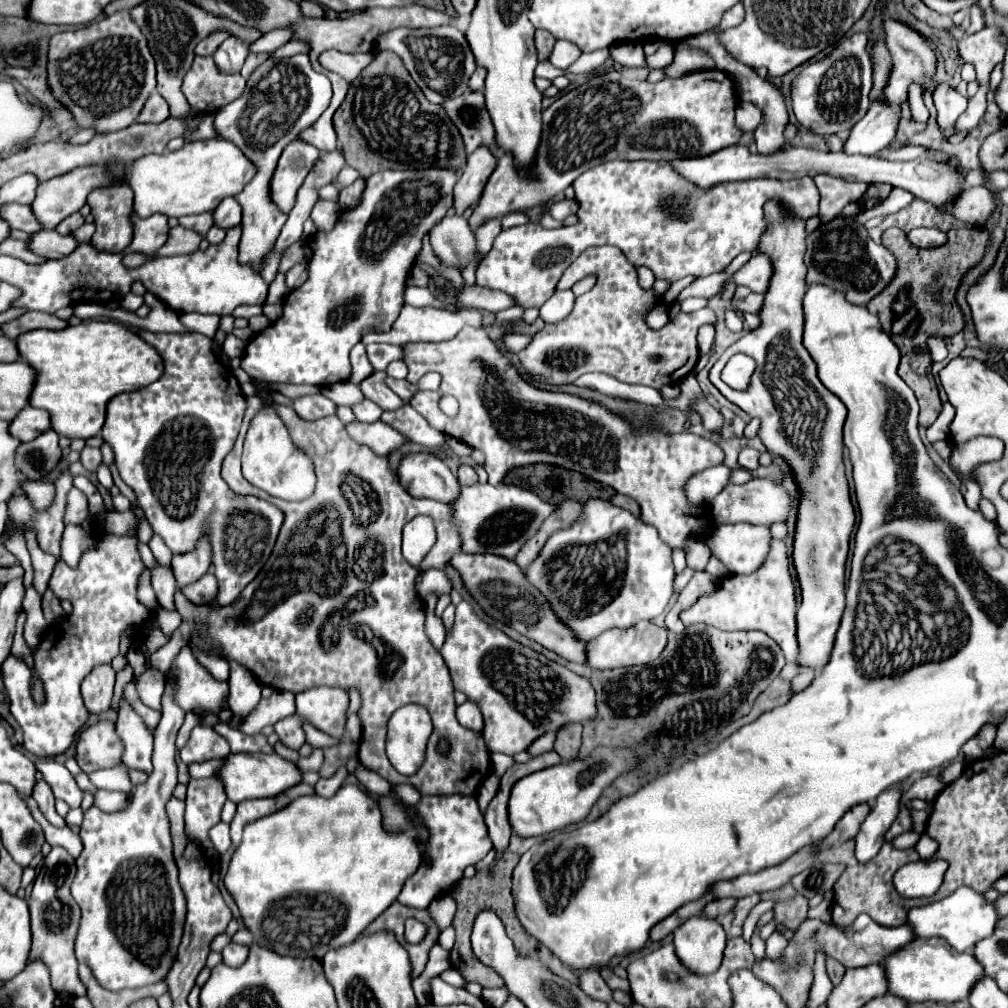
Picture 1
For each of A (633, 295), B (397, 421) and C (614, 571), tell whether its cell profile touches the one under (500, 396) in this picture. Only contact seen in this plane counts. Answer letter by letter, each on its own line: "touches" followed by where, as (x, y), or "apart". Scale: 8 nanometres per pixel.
A: touches (528, 376)
B: touches (427, 420)
C: touches (657, 532)

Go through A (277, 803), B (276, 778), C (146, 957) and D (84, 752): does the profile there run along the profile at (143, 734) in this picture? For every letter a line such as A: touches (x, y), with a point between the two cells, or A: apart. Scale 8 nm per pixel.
A: apart
B: apart
C: touches (152, 753)
D: touches (120, 741)

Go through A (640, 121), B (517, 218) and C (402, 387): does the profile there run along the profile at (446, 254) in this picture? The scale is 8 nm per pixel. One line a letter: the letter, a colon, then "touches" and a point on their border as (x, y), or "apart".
A: touches (470, 225)
B: apart
C: apart

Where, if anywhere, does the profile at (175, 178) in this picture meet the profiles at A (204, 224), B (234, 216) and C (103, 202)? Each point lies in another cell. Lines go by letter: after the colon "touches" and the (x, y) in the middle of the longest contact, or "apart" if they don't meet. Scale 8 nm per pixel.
A: touches (195, 214)
B: touches (222, 200)
C: touches (132, 195)

